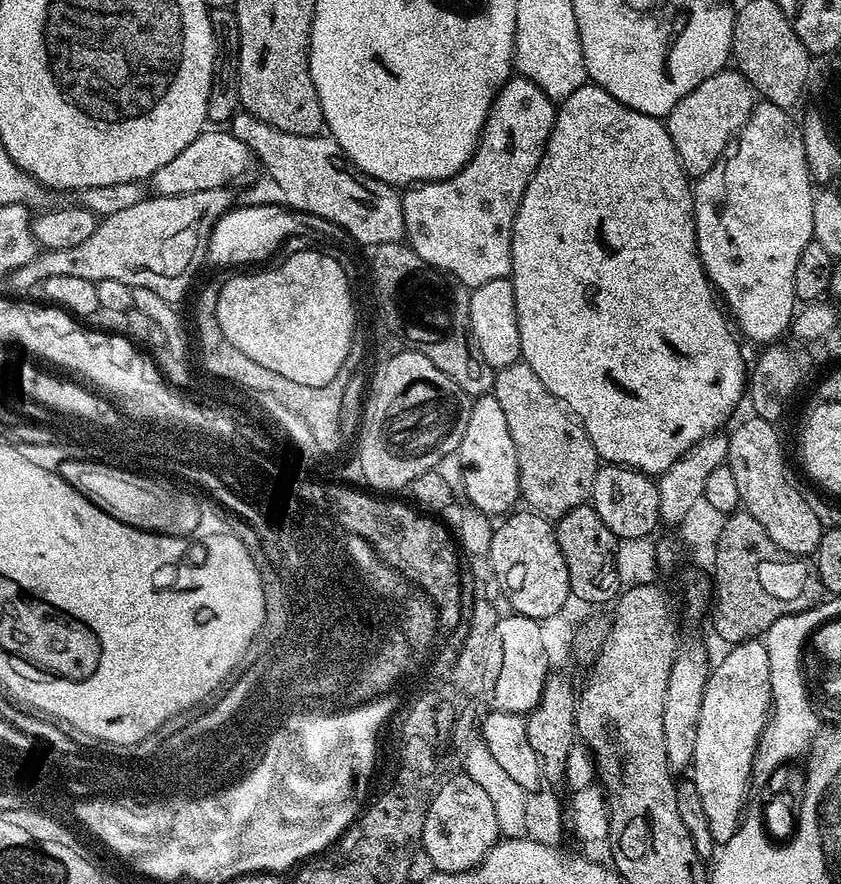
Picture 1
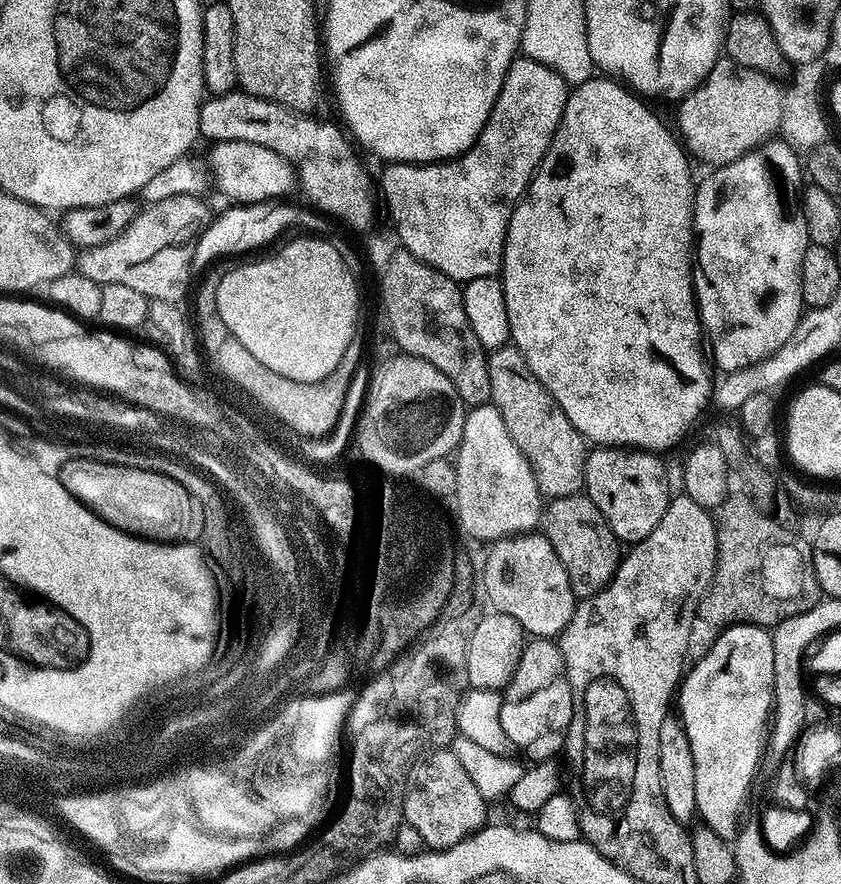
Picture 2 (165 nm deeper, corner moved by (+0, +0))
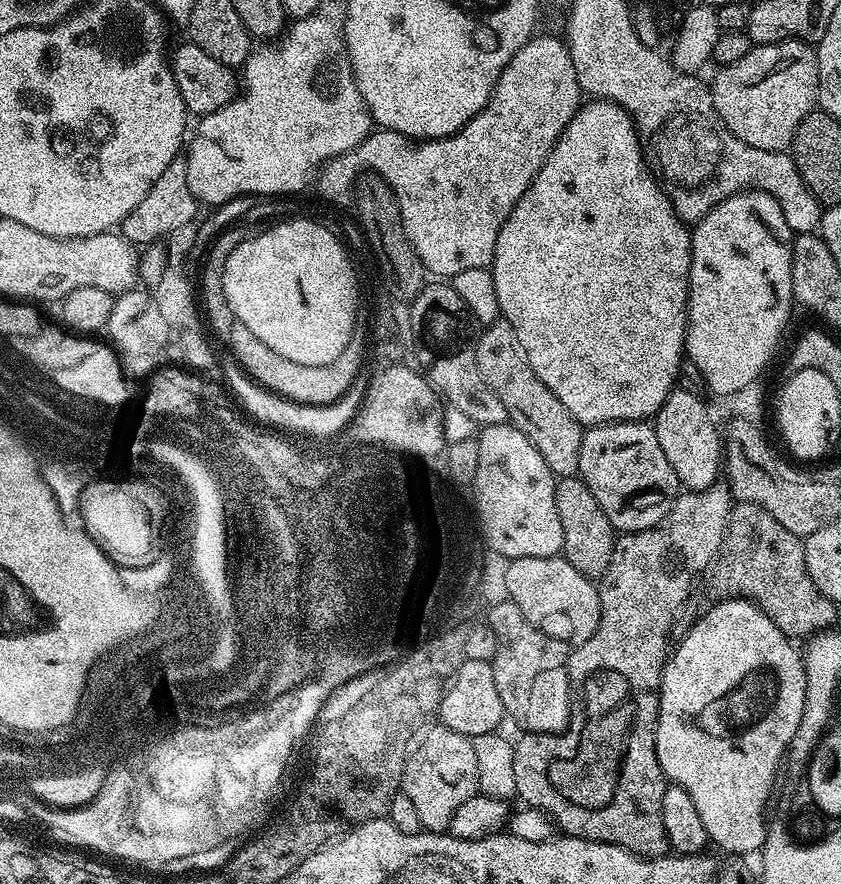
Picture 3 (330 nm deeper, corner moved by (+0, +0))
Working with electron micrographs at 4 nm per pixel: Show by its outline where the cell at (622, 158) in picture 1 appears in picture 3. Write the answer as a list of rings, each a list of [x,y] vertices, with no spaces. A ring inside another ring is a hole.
[[[589,99],[581,103],[580,109],[574,114],[574,118],[570,118],[558,142],[550,150],[546,162],[530,182],[526,194],[522,194],[514,210],[510,210],[510,218],[506,218],[498,234],[496,253],[492,259],[494,290],[498,290],[501,317],[508,320],[510,326],[514,326],[518,342],[522,342],[522,350],[526,350],[526,358],[534,374],[538,374],[538,378],[555,394],[558,402],[562,402],[562,406],[566,406],[566,410],[570,410],[570,414],[574,414],[574,418],[582,426],[644,422],[655,417],[672,389],[677,387],[679,364],[686,357],[688,275],[692,269],[690,228],[672,207],[671,199],[658,183],[657,177],[648,173],[648,168],[644,165],[643,150],[645,151],[636,131],[636,124],[625,108],[609,100]]]

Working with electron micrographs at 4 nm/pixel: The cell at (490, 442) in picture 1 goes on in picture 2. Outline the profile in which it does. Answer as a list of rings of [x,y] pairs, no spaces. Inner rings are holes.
[[[477,404],[469,407],[464,414],[460,447],[454,453],[454,463],[458,474],[458,486],[454,497],[454,516],[464,516],[466,530],[476,532],[480,542],[507,540],[517,534],[528,534],[542,520],[542,493],[530,462],[518,450],[518,442],[510,438],[502,414],[491,404]]]

